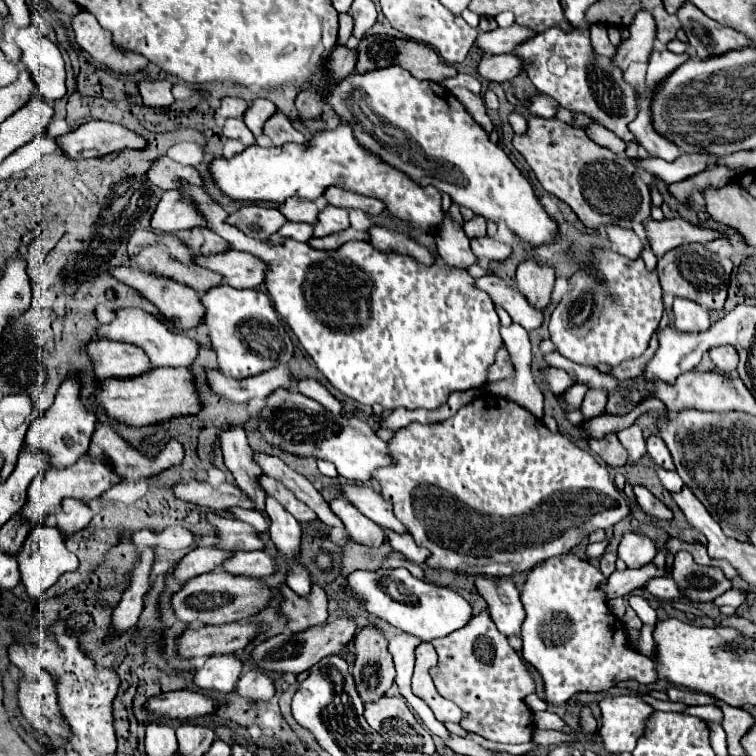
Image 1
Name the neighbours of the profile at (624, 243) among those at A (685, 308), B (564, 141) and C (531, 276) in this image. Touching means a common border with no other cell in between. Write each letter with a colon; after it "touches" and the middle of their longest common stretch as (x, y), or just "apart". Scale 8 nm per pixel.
A: apart
B: touches (617, 225)
C: apart

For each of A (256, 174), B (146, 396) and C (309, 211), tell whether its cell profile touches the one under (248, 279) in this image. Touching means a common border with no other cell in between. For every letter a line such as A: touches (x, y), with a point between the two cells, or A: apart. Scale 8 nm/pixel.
A: apart
B: apart
C: apart

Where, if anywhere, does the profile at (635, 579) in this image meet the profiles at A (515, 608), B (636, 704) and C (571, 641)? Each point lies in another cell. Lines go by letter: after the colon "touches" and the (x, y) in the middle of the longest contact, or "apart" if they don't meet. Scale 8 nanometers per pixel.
A: apart
B: apart
C: touches (604, 590)

